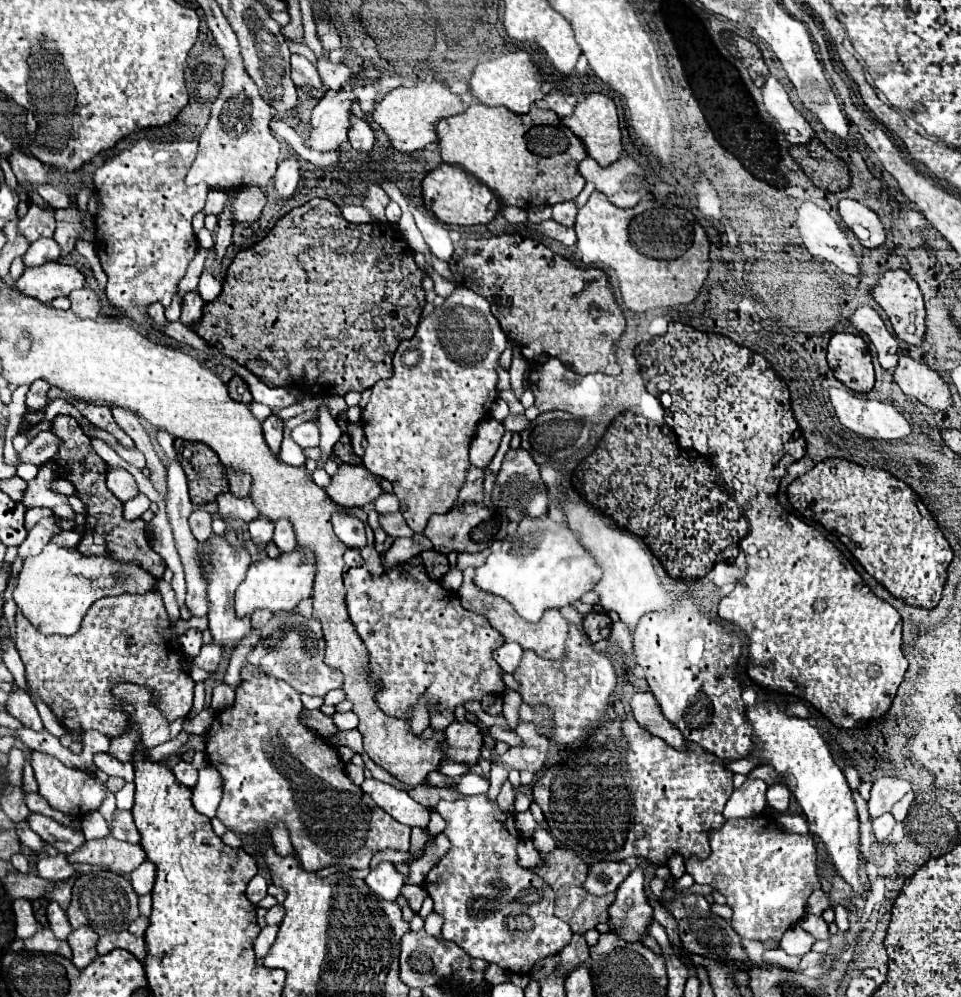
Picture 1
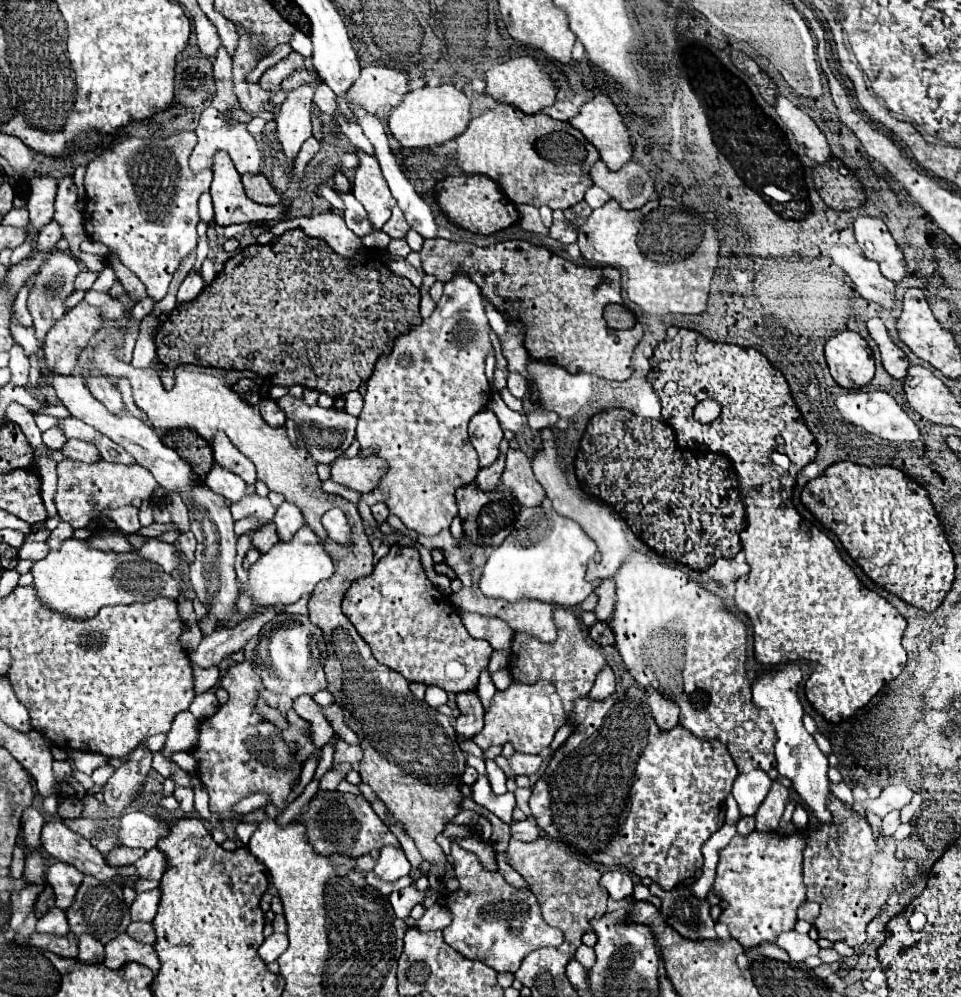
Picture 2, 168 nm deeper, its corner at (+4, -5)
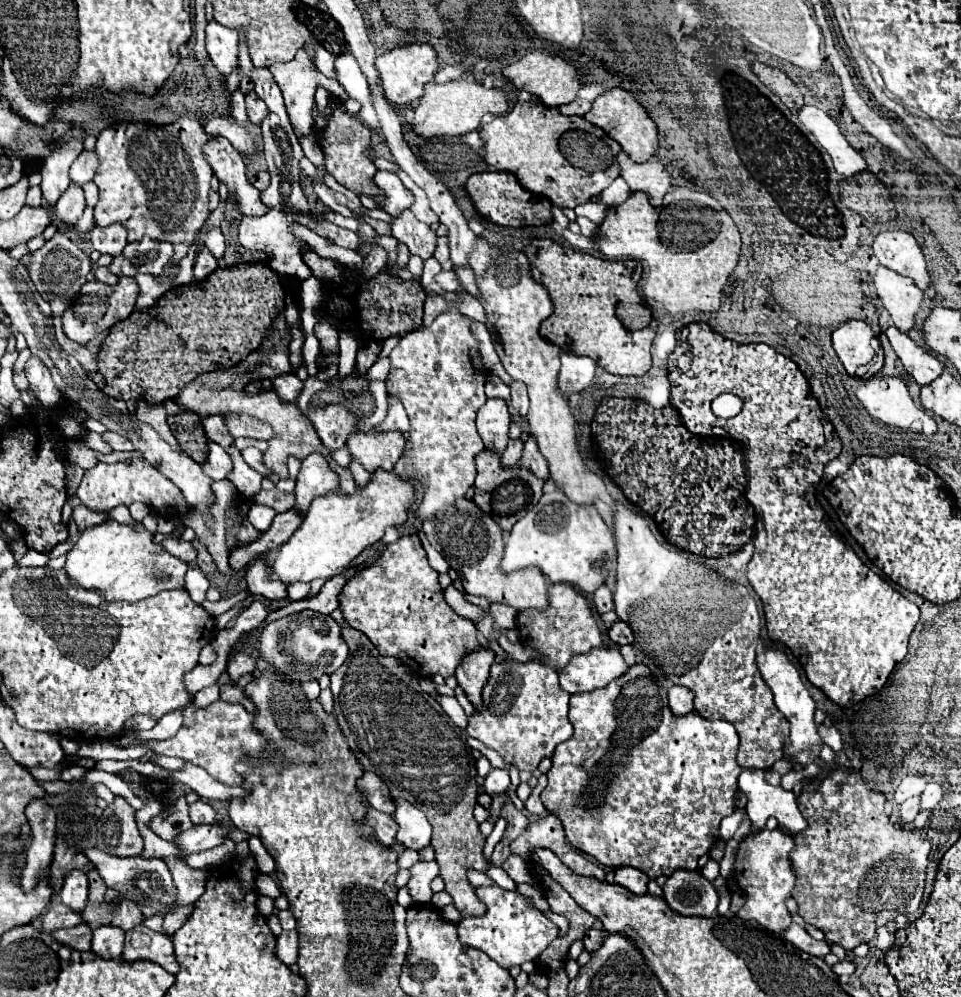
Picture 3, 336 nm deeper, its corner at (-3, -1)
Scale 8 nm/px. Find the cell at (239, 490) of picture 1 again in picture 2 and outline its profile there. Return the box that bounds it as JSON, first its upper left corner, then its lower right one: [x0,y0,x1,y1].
[212,433,256,485]

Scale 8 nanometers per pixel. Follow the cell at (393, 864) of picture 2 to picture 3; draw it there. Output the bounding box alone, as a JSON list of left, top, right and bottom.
[393,799,431,851]

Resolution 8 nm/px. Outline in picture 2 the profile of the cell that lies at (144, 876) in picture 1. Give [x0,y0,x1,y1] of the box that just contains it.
[136,847,168,879]

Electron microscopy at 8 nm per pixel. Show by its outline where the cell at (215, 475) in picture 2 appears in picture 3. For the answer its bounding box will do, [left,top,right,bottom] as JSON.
[203,441,233,481]

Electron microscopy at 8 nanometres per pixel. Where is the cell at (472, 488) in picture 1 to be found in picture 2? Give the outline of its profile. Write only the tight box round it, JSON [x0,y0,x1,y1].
[476,453,506,491]

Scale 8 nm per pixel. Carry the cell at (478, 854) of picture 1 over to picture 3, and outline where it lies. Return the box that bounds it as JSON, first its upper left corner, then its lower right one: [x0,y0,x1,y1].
[457,885,559,969]

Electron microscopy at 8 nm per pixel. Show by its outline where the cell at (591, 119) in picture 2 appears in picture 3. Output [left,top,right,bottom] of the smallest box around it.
[585,87,657,163]

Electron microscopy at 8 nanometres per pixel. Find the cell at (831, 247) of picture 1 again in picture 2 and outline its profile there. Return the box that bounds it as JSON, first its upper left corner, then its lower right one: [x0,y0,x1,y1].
[832,247,894,311]

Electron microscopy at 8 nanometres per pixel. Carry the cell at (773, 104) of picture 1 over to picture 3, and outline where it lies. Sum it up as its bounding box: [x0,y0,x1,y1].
[799,105,867,177]

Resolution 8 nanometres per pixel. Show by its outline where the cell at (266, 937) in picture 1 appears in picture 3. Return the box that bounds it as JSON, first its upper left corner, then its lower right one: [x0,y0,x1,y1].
[275,931,297,965]

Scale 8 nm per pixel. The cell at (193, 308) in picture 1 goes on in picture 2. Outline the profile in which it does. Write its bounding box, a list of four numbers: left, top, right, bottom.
[178,271,204,303]

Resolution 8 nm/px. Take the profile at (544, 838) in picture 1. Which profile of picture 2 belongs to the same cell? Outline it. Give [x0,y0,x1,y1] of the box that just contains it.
[510,819,540,841]

